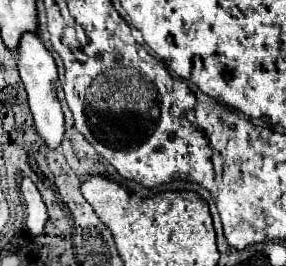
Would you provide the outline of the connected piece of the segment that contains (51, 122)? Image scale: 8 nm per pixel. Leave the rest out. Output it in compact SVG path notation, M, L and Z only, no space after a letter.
M24 33L18 43L18 71L22 77L22 83L28 93L28 103L30 111L34 117L36 131L40 137L48 143L48 147L58 147L64 135L64 115L60 109L60 101L56 99L56 81L58 81L58 71L52 53L44 47L40 37L36 33Z

